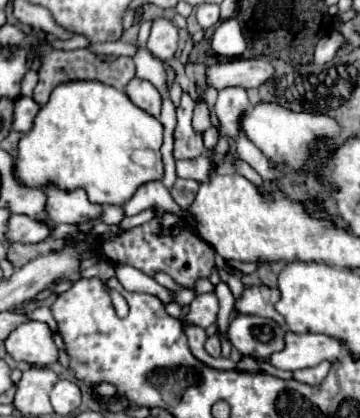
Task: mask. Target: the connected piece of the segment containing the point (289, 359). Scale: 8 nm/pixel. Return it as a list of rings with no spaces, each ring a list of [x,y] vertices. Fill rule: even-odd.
[[[286,334],[286,348],[270,356],[272,366],[280,370],[300,370],[312,368],[320,362],[336,360],[344,344],[338,338],[324,334]]]

